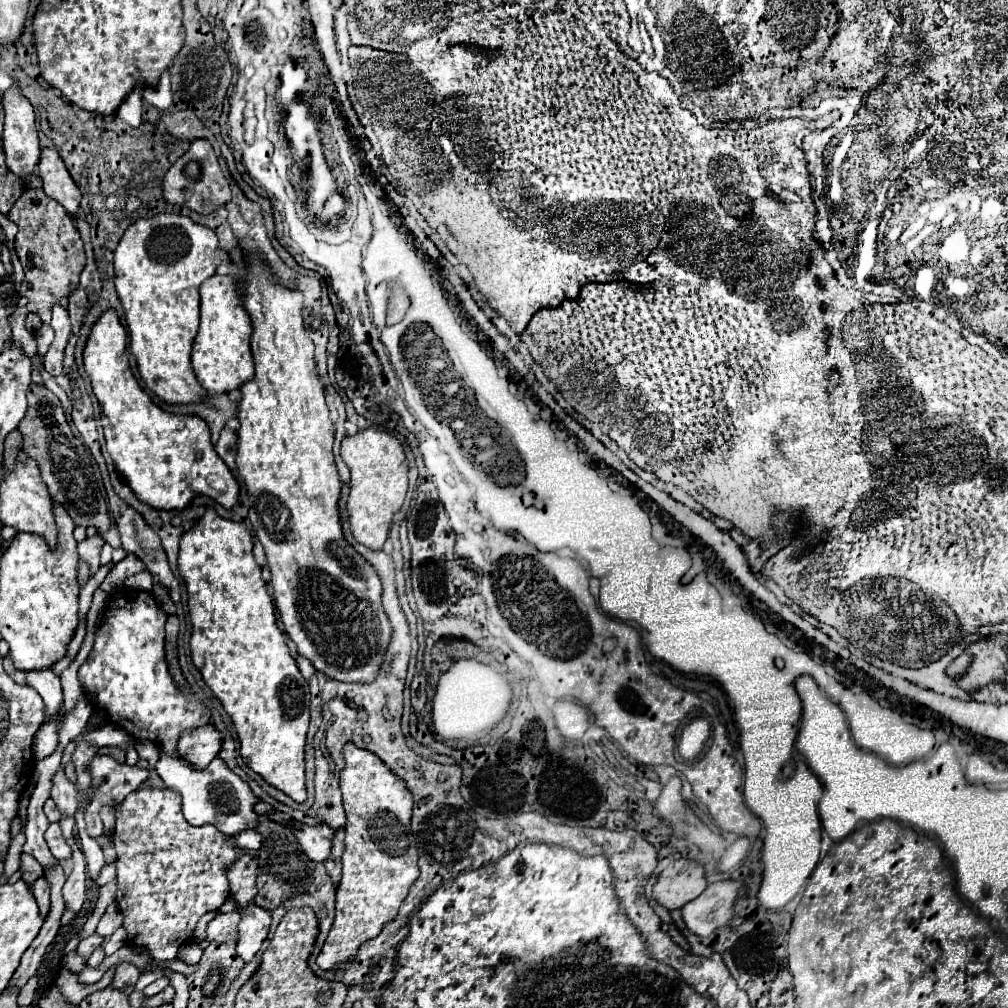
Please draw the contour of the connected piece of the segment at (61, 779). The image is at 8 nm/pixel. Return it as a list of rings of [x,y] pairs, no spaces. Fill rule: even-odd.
[[[60,766],[60,768],[56,770],[56,774],[52,776],[50,798],[56,802],[56,806],[58,806],[58,810],[60,810],[62,814],[74,814],[74,812],[76,812],[76,788],[74,788],[74,784],[66,778],[64,766]]]

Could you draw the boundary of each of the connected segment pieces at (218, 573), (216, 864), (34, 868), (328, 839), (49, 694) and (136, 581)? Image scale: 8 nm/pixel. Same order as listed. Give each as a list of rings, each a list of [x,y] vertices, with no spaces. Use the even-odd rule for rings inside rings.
[[[212,508],[196,522],[196,526],[180,540],[178,570],[188,588],[188,608],[192,618],[192,662],[200,670],[204,682],[230,714],[238,740],[242,760],[262,776],[270,786],[282,790],[296,802],[306,800],[304,776],[304,746],[310,722],[310,688],[300,674],[284,636],[276,624],[274,604],[262,580],[260,566],[252,554],[254,542],[248,528],[240,522],[220,518]]]
[[[138,788],[124,802],[114,806],[116,828],[112,834],[118,860],[118,896],[116,902],[124,914],[124,928],[132,946],[148,950],[156,960],[174,960],[178,958],[180,946],[192,940],[194,928],[206,912],[218,910],[230,896],[226,872],[236,862],[238,846],[232,842],[232,836],[222,834],[216,826],[192,826],[182,814],[180,794],[168,788]]]
[[[22,854],[22,866],[20,866],[20,872],[22,872],[22,880],[32,886],[38,878],[44,876],[44,868],[38,864],[36,858],[32,858],[30,854]]]
[[[302,826],[300,830],[294,830],[302,850],[306,852],[306,856],[314,862],[326,862],[330,858],[330,850],[332,850],[332,838],[334,838],[334,830],[330,826]]]
[[[42,670],[42,672],[26,672],[26,684],[30,688],[34,688],[40,698],[44,700],[46,704],[46,722],[56,718],[60,706],[62,706],[62,686],[60,686],[60,680],[58,676],[52,672],[52,670]]]
[[[138,572],[138,574],[130,576],[130,578],[126,578],[124,586],[132,588],[132,590],[146,590],[148,592],[148,590],[152,590],[152,574]]]

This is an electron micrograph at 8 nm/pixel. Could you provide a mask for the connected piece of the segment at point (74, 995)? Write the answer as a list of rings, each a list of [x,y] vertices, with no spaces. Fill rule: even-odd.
[[[66,968],[60,972],[60,976],[58,976],[58,980],[56,980],[56,986],[60,988],[60,992],[62,992],[72,1004],[78,1004],[78,1002],[84,1000],[88,994],[100,990],[98,984],[92,984],[92,986],[80,986],[80,984],[76,982],[74,972],[70,972],[70,970],[66,970]]]

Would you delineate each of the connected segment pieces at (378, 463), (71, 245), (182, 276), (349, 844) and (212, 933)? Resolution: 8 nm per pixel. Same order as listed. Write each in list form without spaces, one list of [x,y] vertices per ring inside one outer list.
[[[366,428],[356,432],[354,436],[346,436],[342,440],[342,458],[346,462],[346,466],[350,468],[352,474],[352,482],[350,482],[350,496],[348,496],[348,512],[350,512],[350,526],[352,526],[352,534],[354,538],[368,546],[370,550],[382,550],[386,538],[388,538],[388,530],[392,524],[394,514],[402,508],[406,490],[408,490],[408,460],[404,454],[402,444],[388,432],[376,430],[376,428]]]
[[[24,190],[8,218],[18,224],[16,254],[24,266],[26,280],[20,286],[20,294],[26,296],[28,310],[38,314],[44,324],[50,324],[50,314],[62,298],[68,298],[80,282],[80,272],[86,266],[86,254],[82,238],[74,226],[74,220],[64,214],[62,206],[48,198],[42,190]]]
[[[156,214],[152,218],[140,218],[128,228],[124,238],[120,240],[120,246],[116,248],[114,282],[130,330],[130,350],[138,362],[138,370],[146,386],[168,404],[194,404],[204,402],[210,396],[196,380],[196,374],[190,364],[190,354],[200,320],[198,288],[206,278],[216,274],[216,266],[220,264],[216,252],[218,238],[214,230],[192,222],[188,216],[178,214]]]
[[[354,744],[344,746],[344,760],[346,768],[340,774],[340,788],[344,798],[344,810],[346,810],[346,852],[342,856],[342,882],[336,890],[336,918],[334,926],[328,934],[326,944],[322,946],[320,956],[316,958],[316,964],[322,970],[332,970],[340,962],[352,962],[358,948],[376,938],[384,924],[396,918],[400,904],[404,902],[408,888],[418,878],[418,852],[416,852],[416,840],[410,830],[410,814],[412,814],[412,794],[406,790],[404,782],[394,776],[384,762],[380,762],[378,756],[372,752],[360,750]]]
[[[234,910],[230,914],[216,914],[216,918],[208,924],[208,940],[210,942],[228,942],[236,940],[238,932],[238,922],[240,922],[240,912]]]

